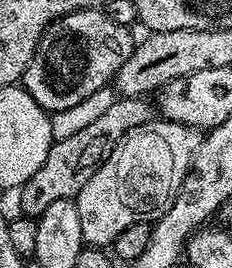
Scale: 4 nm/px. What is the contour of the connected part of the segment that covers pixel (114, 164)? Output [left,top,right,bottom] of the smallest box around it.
[76,119,202,246]

